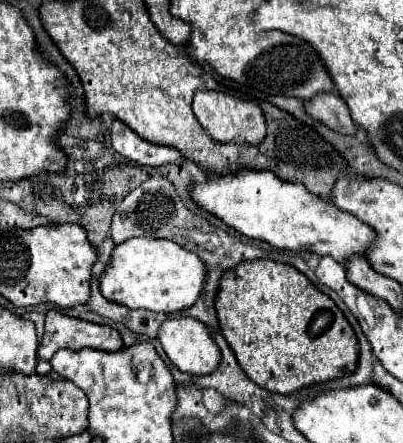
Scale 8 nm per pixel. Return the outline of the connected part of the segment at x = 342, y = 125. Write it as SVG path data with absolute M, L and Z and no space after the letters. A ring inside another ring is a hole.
M319 92L317 96L303 102L303 108L313 120L325 124L327 128L331 128L339 134L353 136L357 132L357 126L349 116L347 104L333 92Z

